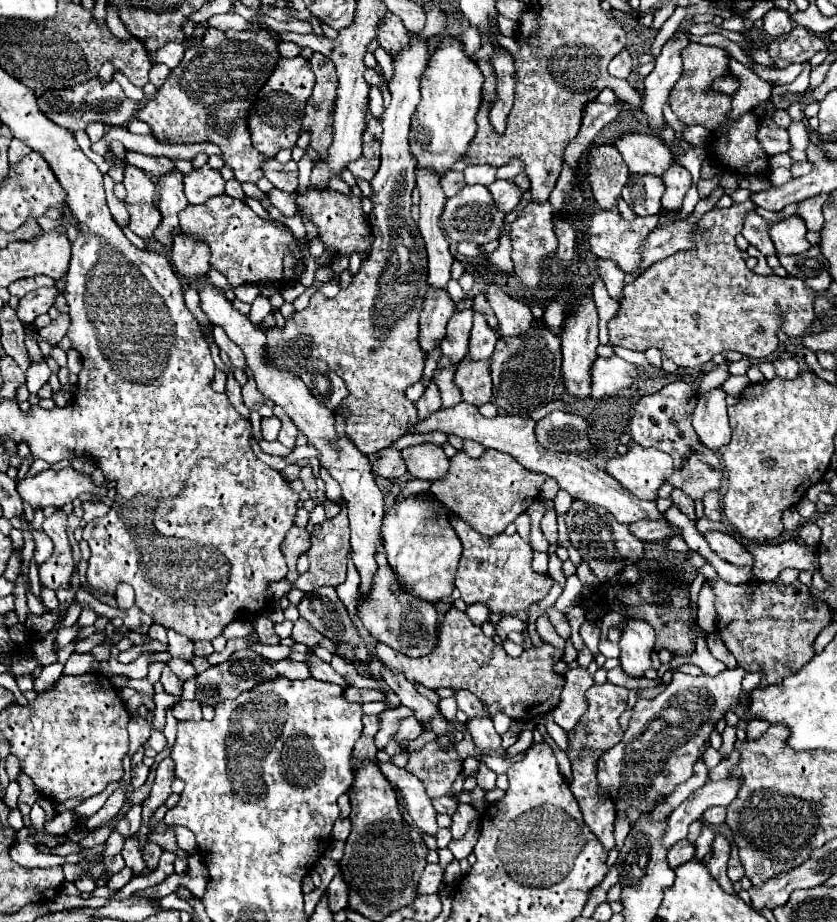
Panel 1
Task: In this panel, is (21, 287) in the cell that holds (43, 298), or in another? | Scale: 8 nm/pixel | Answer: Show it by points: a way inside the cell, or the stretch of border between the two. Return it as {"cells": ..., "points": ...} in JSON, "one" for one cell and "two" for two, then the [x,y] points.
{"cells":"two","points":[[20,298],[23,298],[25,295],[27,295],[27,293],[30,293],[35,289],[40,289],[43,287],[47,288],[58,285]]}

